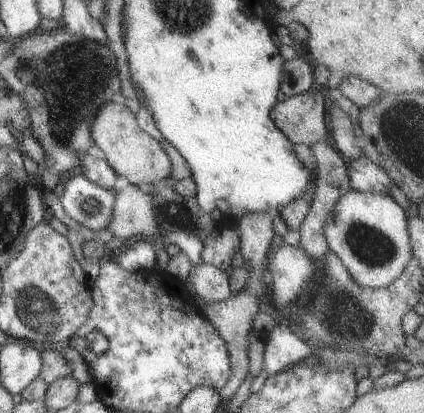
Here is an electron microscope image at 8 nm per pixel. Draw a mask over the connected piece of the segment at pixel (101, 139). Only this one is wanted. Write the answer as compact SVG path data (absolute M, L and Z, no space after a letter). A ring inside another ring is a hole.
M121 100L103 102L103 106L97 110L93 118L93 124L89 126L89 136L92 144L105 156L111 170L117 176L123 176L128 184L146 188L170 176L169 157L157 140L137 126L134 114L122 104Z

